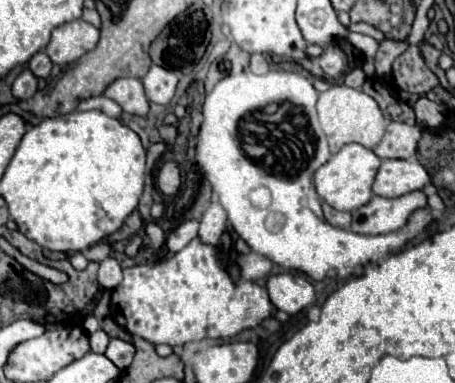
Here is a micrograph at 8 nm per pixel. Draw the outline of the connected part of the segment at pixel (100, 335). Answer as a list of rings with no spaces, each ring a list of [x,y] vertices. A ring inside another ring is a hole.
[[[97,330],[93,334],[89,334],[89,346],[91,346],[91,352],[95,354],[103,354],[105,348],[109,344],[109,336],[103,332],[103,330]]]

